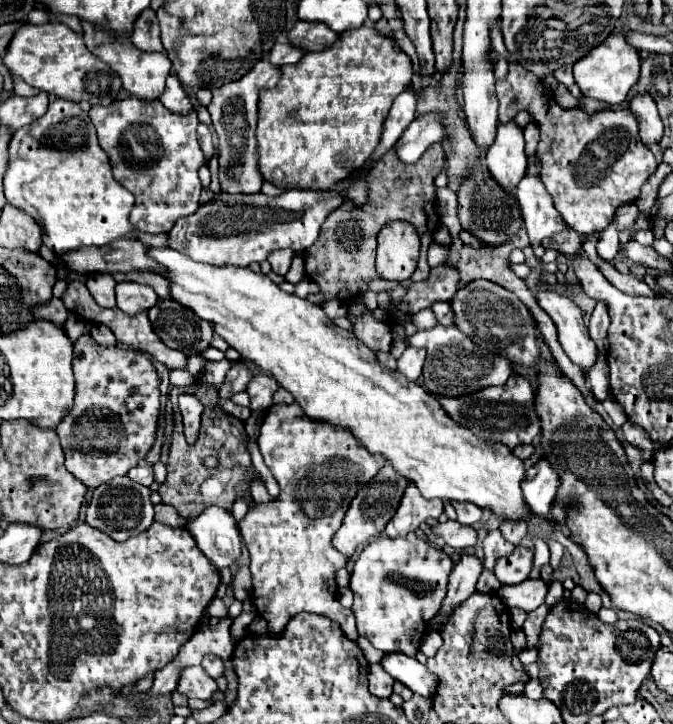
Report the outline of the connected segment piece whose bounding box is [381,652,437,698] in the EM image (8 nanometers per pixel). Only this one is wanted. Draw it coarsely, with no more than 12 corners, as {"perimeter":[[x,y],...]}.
{"perimeter":[[387,654],[385,672],[423,698],[433,698],[437,678],[417,658]]}

